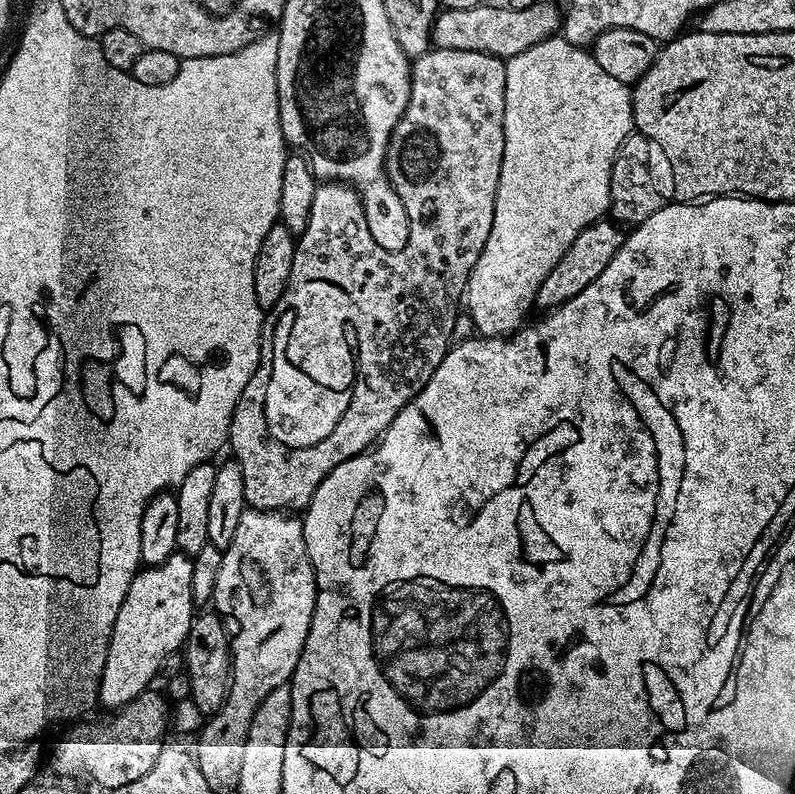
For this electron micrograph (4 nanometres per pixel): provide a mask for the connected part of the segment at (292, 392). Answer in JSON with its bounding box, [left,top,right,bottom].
[267,320,350,448]

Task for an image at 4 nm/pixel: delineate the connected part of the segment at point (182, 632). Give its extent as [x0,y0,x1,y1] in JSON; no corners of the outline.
[98,554,194,710]

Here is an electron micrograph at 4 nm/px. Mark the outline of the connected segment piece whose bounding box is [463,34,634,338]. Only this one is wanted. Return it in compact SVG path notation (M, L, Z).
M563 35L551 36L546 42L538 42L538 46L530 46L530 50L522 50L522 54L514 54L506 61L506 110L504 111L504 153L502 154L502 170L498 178L498 194L494 202L494 226L490 226L490 238L486 238L486 246L468 275L468 289L464 292L463 303L473 318L475 331L481 337L511 336L525 323L528 311L533 311L534 301L538 294L538 286L546 282L546 274L558 266L558 258L570 250L570 242L586 230L595 220L601 219L609 211L612 200L610 190L611 166L619 148L634 132L632 122L632 88L618 82L611 74L606 74L602 66L592 57L587 47L572 44Z

